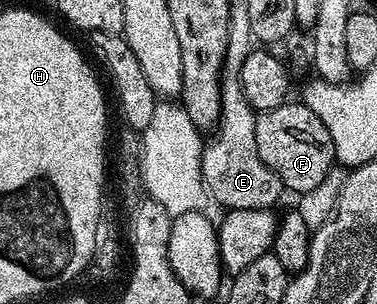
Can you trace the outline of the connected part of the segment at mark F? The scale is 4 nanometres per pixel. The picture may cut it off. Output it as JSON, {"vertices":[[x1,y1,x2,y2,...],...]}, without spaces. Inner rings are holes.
{"vertices":[[288,102,256,115,256,145,261,160,282,182,288,193,314,190,336,167,334,146,321,119,302,102]]}

